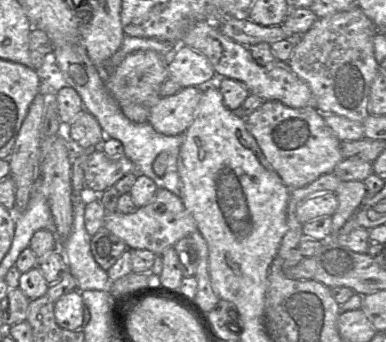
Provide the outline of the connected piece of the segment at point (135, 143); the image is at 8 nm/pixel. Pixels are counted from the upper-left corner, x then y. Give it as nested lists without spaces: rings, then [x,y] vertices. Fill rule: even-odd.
[[[81,42],[55,45],[53,54],[64,76],[66,86],[75,89],[83,102],[83,107],[98,121],[106,138],[119,140],[123,144],[124,155],[136,166],[138,174],[149,177],[158,189],[166,189],[180,197],[181,180],[177,160],[183,143],[183,135],[166,136],[155,131],[149,122],[136,123],[128,119],[118,102],[107,90],[99,70],[92,63]],[[162,152],[167,152],[169,157],[165,173],[158,176],[153,170],[153,162]]]

